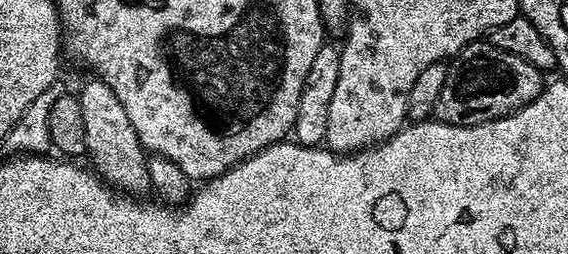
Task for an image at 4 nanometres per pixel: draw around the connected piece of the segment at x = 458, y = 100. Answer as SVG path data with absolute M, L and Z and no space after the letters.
M480 39L465 46L450 60L448 77L442 92L439 93L439 100L436 101L434 116L438 122L447 124L485 124L487 121L513 115L519 109L525 108L541 94L544 84L543 73L529 62L513 53L499 50L492 43Z

